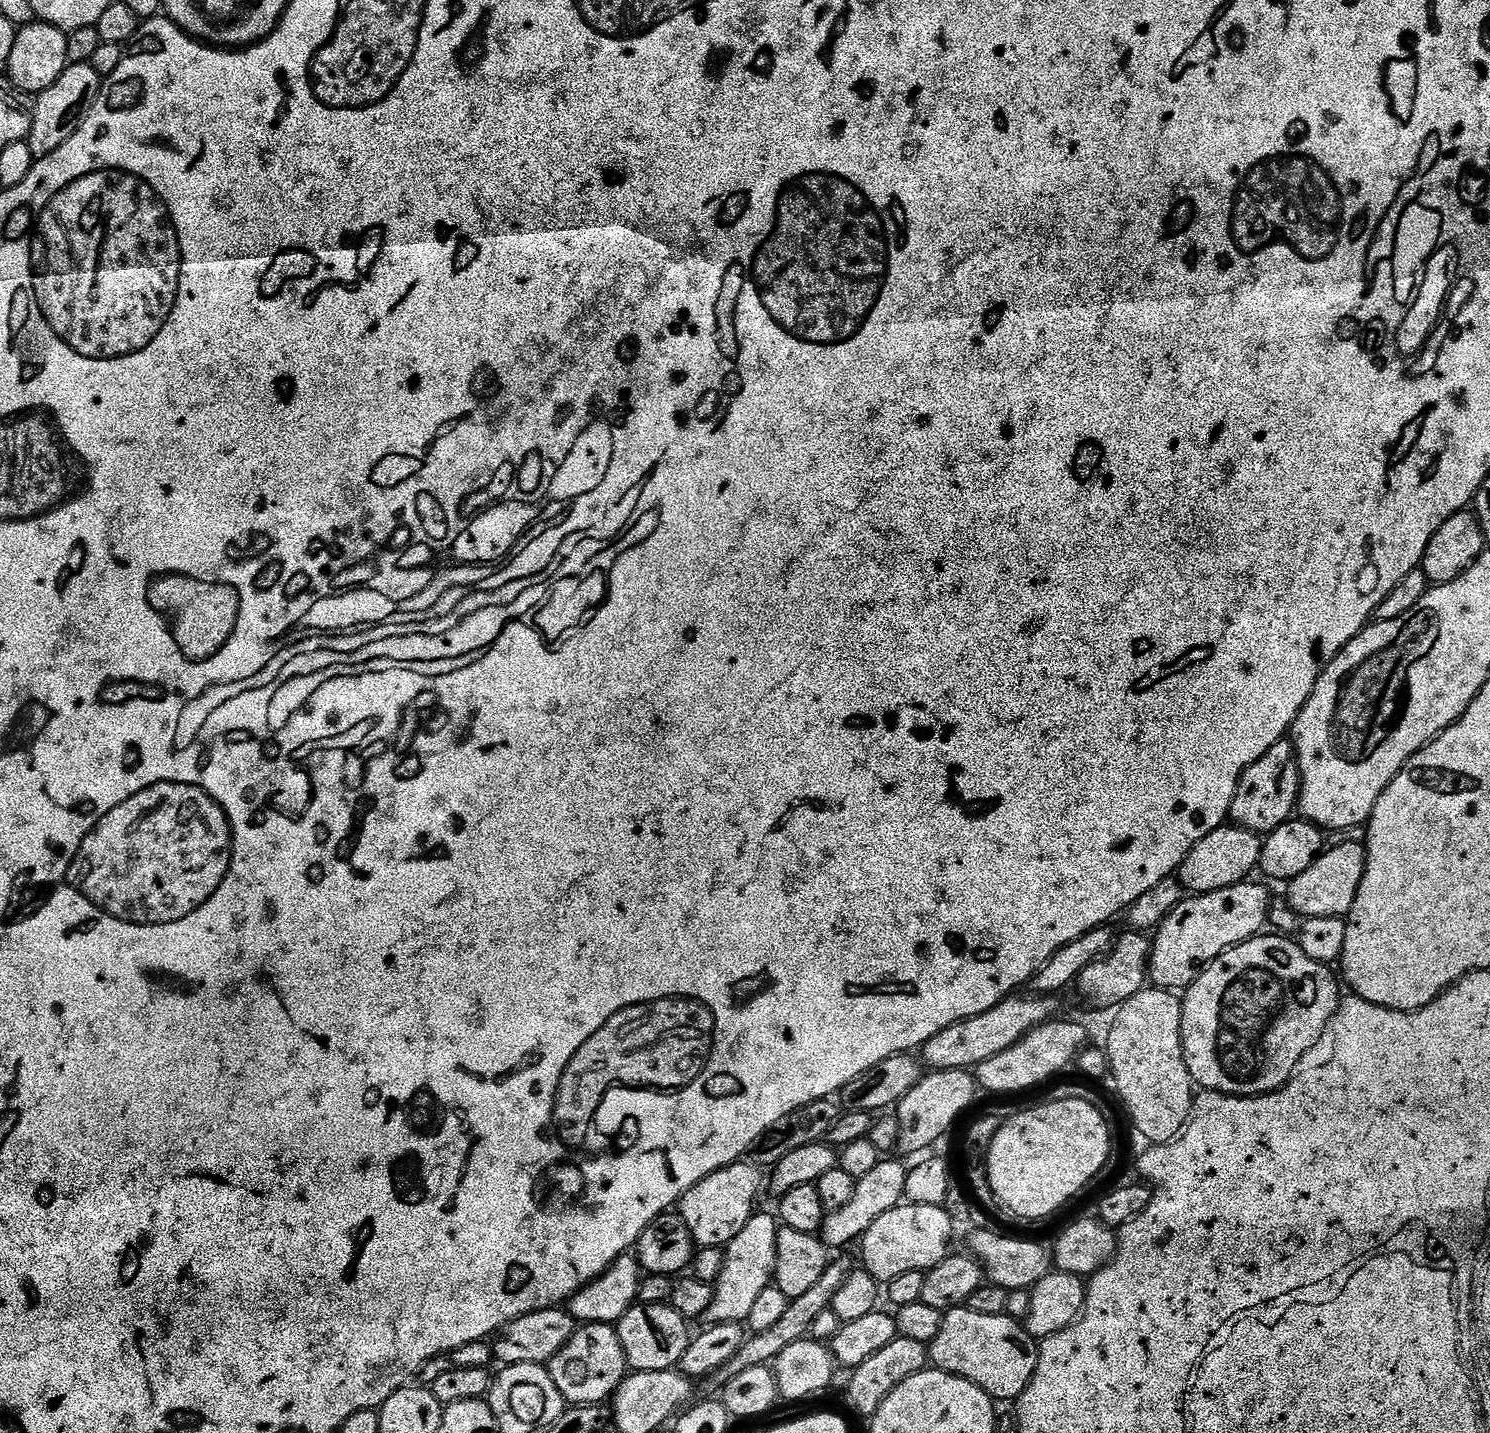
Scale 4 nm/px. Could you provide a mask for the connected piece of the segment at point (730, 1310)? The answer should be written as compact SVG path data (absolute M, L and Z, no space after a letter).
M763 1210L757 1211L742 1226L738 1238L734 1238L724 1249L724 1265L722 1274L716 1279L714 1285L716 1293L708 1307L706 1320L713 1324L739 1324L747 1321L754 1301L766 1290L776 1275L776 1251L778 1250L778 1220Z

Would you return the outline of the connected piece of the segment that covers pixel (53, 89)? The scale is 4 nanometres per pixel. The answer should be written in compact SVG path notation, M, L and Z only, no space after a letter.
M92 63L69 64L64 72L46 90L42 90L35 97L32 105L32 125L27 141L32 155L39 158L58 150L66 138L74 134L76 125L88 114L88 107L96 100L102 91L102 78L94 70Z

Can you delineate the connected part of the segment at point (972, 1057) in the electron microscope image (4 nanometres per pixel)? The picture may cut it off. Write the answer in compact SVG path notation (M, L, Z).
M1024 994L1010 995L1002 1002L998 1002L998 1006L986 1010L986 1014L978 1014L974 1018L954 1022L954 1026L946 1026L946 1030L934 1034L934 1038L927 1040L923 1046L923 1063L929 1069L938 1072L975 1070L987 1059L994 1058L995 1055L1014 1046L1035 1027L1053 1019L1053 1001L1049 997L1035 994L1020 995Z

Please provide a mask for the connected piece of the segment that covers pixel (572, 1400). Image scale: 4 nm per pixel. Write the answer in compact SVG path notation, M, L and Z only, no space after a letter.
M585 1324L577 1327L572 1341L558 1354L554 1354L554 1358L548 1361L546 1367L550 1378L554 1378L554 1386L558 1386L569 1405L600 1406L611 1401L618 1386L630 1372L622 1342L611 1324Z

